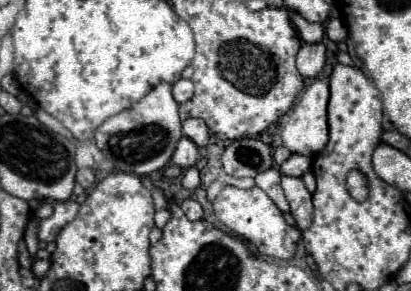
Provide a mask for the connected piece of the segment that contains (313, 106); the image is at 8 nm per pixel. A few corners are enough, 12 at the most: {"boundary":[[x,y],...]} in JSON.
{"boundary":[[314,80],[280,120],[290,152],[312,156],[328,142],[326,80]]}

